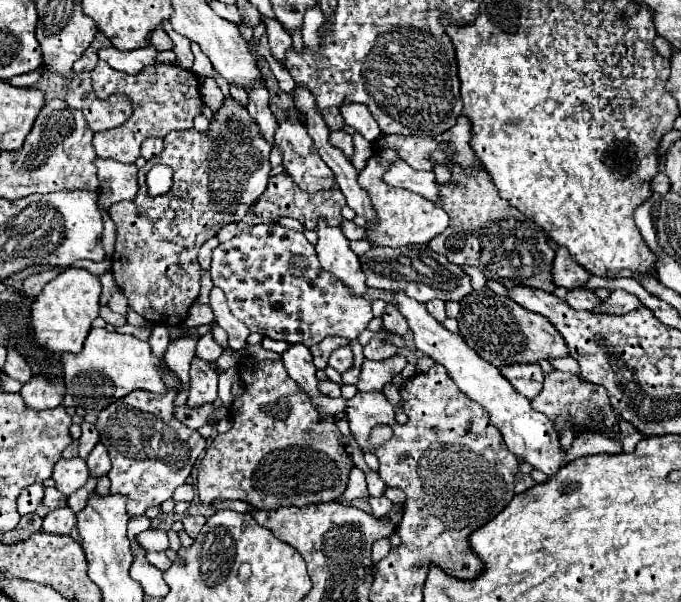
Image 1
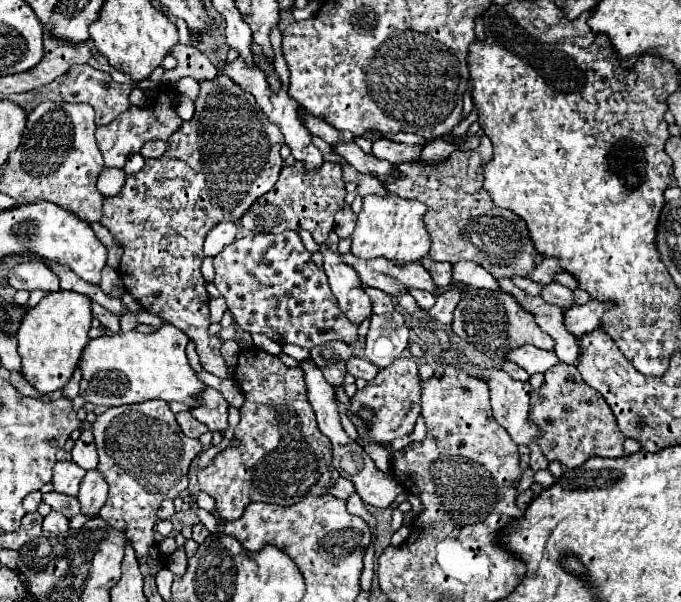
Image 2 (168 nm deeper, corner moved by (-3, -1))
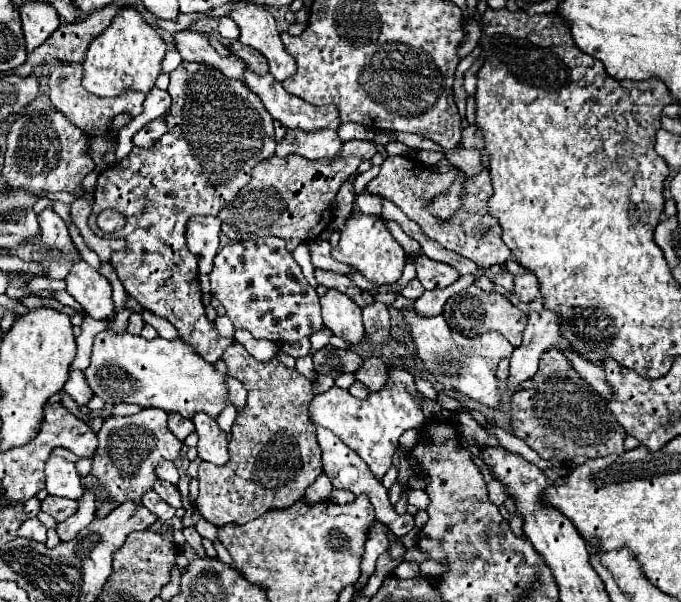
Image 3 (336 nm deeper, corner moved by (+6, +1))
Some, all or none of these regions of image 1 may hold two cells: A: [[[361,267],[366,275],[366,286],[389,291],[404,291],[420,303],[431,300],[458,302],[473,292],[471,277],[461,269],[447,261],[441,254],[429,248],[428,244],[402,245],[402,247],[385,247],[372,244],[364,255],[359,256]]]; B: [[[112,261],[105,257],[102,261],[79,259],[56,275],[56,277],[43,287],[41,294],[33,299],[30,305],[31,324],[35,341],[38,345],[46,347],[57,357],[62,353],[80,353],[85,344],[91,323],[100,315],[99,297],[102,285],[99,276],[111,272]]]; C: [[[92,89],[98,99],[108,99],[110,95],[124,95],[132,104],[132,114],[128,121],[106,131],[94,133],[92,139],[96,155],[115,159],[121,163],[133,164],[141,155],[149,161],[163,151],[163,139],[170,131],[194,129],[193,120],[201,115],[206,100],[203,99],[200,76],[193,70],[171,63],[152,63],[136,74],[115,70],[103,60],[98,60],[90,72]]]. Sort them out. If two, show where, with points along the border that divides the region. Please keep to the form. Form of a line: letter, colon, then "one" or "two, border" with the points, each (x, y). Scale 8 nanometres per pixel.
A: one
B: two, border (72, 267), (86, 268), (98, 276)
C: two, border (162, 139), (158, 136), (148, 137), (140, 145), (141, 154)

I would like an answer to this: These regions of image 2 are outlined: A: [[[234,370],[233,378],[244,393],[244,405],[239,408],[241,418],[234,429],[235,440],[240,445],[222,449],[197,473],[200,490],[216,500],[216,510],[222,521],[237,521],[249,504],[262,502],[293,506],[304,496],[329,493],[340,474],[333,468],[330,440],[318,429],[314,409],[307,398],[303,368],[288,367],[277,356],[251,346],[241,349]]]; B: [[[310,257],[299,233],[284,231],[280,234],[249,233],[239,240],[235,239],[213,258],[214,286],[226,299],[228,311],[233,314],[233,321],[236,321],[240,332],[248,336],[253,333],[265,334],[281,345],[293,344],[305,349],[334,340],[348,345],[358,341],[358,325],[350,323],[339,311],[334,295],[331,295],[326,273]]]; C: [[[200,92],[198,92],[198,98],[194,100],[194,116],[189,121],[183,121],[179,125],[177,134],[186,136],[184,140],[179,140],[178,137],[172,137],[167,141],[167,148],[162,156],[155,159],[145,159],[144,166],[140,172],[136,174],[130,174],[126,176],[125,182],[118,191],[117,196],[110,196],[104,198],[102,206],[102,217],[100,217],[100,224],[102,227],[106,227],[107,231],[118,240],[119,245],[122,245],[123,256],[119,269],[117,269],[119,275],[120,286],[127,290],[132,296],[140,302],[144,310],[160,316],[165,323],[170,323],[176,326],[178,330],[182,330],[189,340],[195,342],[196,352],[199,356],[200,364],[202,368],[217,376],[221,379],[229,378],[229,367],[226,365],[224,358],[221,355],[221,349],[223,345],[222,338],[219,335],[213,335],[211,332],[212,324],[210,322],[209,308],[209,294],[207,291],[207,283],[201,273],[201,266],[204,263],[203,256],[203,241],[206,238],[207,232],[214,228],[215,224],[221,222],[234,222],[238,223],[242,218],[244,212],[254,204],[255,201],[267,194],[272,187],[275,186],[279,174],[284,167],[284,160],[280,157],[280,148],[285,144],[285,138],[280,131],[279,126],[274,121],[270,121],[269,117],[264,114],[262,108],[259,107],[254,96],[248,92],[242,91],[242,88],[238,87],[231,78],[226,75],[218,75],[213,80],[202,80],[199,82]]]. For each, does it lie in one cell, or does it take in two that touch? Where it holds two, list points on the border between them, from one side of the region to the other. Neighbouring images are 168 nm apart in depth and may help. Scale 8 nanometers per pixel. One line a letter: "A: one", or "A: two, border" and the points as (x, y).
A: one
B: one
C: one

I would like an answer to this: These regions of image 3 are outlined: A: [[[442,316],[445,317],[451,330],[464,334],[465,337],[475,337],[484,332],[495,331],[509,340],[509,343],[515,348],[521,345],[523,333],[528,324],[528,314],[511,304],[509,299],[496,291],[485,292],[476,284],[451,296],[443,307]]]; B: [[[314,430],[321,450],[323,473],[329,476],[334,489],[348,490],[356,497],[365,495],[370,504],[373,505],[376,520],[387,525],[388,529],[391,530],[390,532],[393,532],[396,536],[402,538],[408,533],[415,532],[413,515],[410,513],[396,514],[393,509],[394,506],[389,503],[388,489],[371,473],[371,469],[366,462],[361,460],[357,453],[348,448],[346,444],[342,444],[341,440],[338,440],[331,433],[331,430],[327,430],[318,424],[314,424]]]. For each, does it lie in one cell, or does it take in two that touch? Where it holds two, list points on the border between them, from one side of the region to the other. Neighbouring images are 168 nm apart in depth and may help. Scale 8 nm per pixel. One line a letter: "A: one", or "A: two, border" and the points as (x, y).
A: one
B: one

